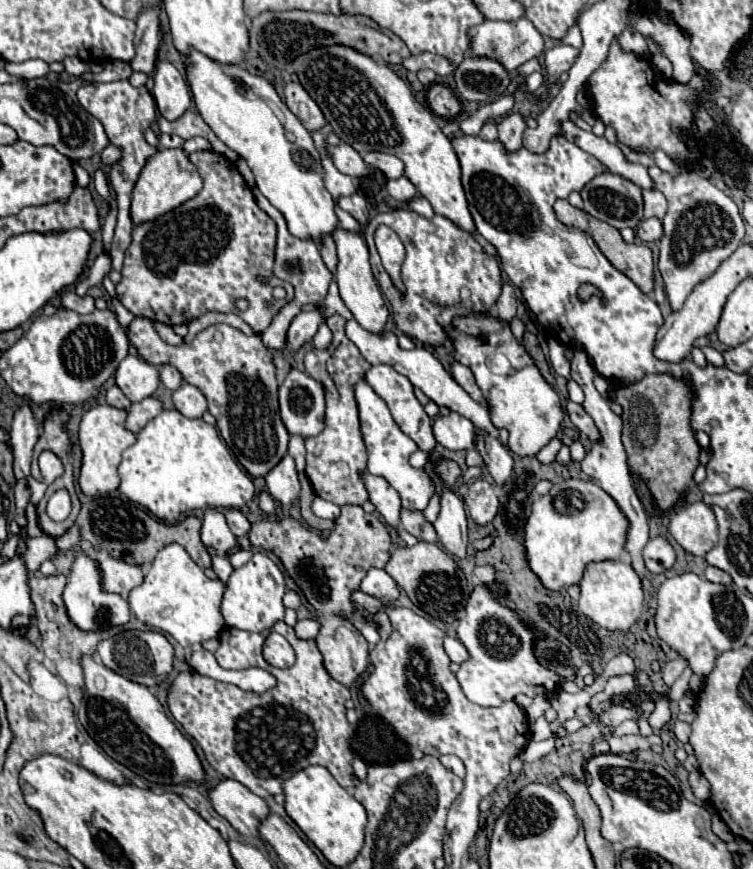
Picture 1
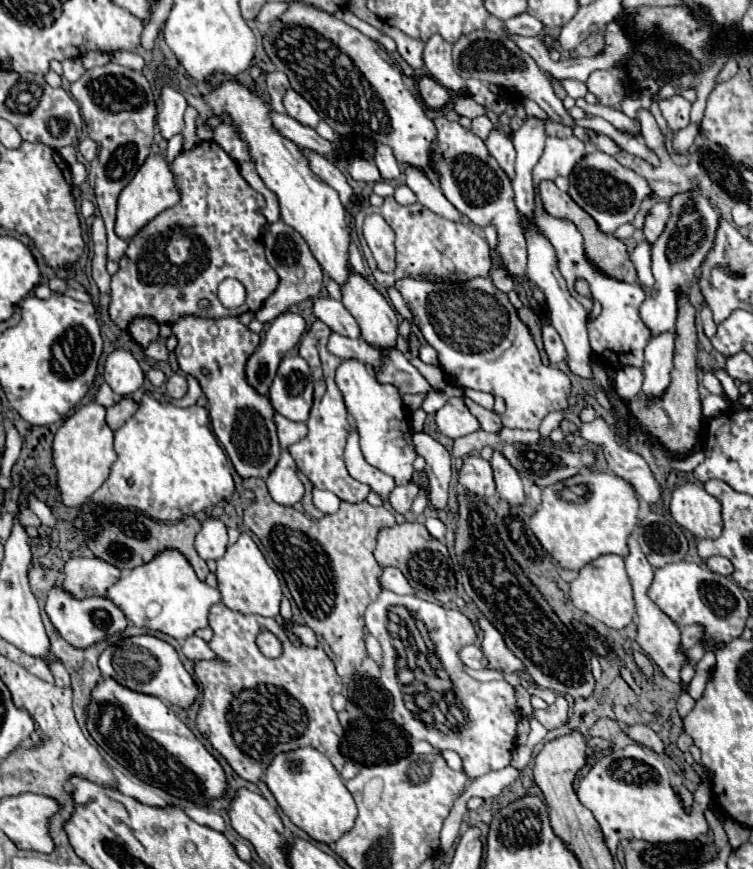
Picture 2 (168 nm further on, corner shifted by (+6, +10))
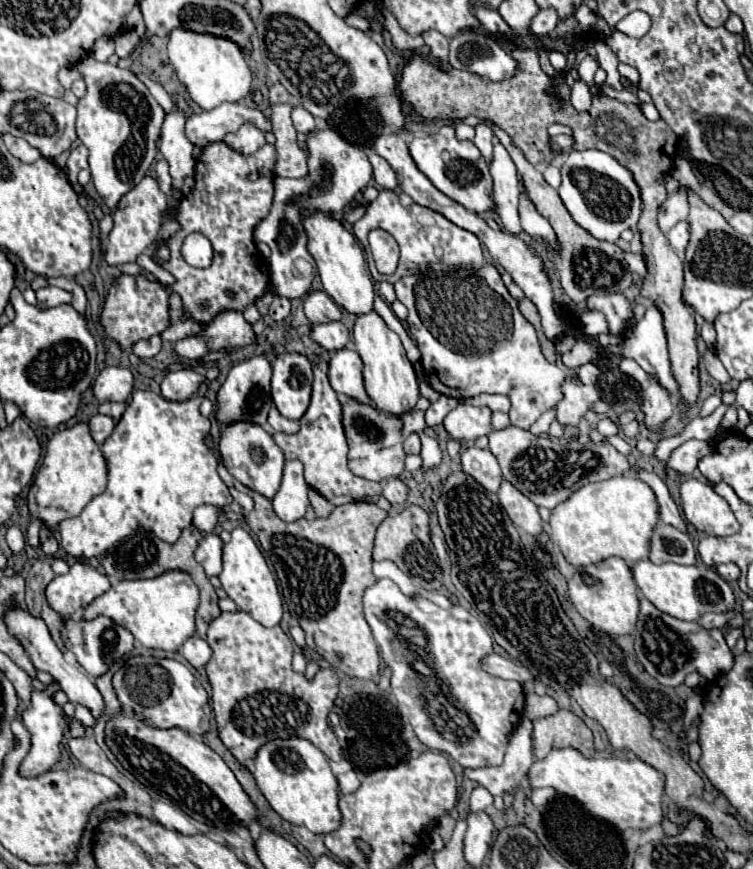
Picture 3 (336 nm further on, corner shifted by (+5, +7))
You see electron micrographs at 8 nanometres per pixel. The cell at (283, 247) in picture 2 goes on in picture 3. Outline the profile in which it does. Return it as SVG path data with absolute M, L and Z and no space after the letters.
M315 129L307 139L309 151L309 175L305 179L287 179L275 177L275 197L269 215L255 227L255 241L269 245L269 273L275 295L285 299L299 299L309 293L315 279L315 263L307 253L307 237L301 227L299 211L303 207L315 207L323 211L341 211L357 191L367 187L373 177L373 167L367 155L341 139L333 129L319 131Z

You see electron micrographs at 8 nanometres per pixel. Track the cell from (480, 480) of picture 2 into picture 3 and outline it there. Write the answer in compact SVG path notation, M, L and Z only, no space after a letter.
M469 447L461 453L461 467L465 473L469 473L479 485L483 485L487 491L497 493L501 483L501 469L497 465L497 459L487 449Z

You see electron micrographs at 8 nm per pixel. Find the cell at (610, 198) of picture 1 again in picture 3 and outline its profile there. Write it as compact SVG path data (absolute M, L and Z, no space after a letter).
M597 149L571 151L563 157L561 177L563 183L559 187L559 195L567 211L593 237L615 243L625 229L637 227L643 209L641 189L635 183L633 173L629 173L629 169L625 169L617 159Z

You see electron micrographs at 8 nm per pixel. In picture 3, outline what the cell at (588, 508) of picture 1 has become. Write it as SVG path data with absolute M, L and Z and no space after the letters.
M635 475L611 477L593 485L583 485L551 511L551 541L575 567L599 563L607 557L621 557L635 563L647 557L649 537L659 521L655 493Z

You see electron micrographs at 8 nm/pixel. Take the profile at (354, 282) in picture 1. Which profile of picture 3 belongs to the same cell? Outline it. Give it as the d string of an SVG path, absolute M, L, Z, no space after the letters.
M377 311L365 313L365 317L355 319L353 341L355 341L355 351L359 353L359 357L365 365L363 367L365 391L371 397L371 401L375 403L375 407L385 413L391 413L391 415L401 415L401 413L407 413L409 409L413 409L413 405L417 405L417 397L419 397L415 369L405 355L401 339L397 337L397 333L393 333L387 327L387 323L377 315Z

